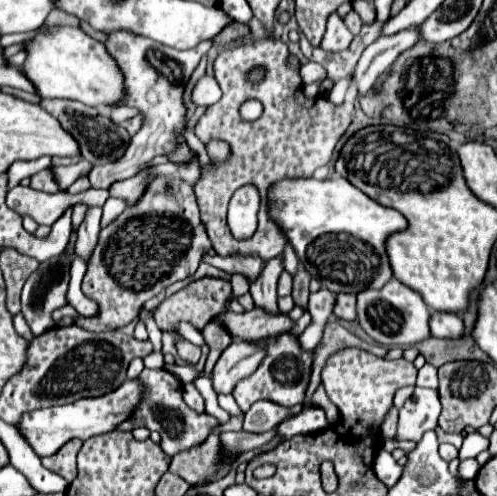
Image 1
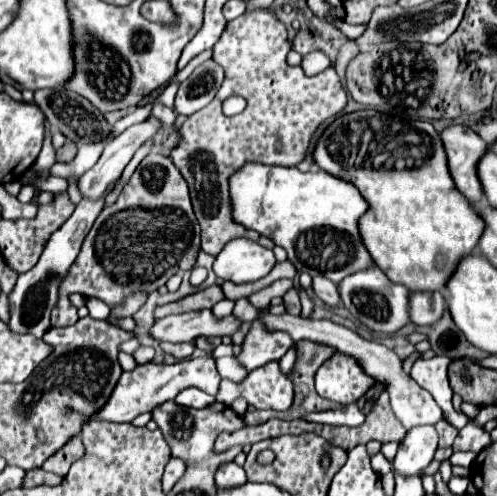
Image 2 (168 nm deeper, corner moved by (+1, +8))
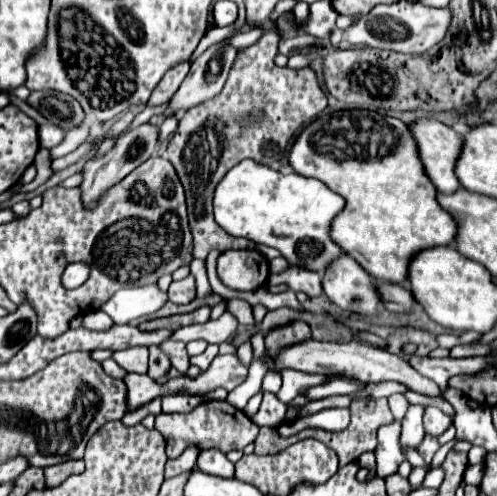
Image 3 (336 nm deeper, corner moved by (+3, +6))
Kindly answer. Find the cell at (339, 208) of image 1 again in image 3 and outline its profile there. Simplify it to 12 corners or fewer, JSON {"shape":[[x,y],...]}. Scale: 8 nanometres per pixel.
{"shape":[[253,160],[215,190],[215,222],[323,272],[345,198]]}

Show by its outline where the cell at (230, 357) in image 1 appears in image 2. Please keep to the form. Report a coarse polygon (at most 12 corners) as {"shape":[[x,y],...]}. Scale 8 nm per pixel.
{"shape":[[261,322],[241,346],[247,370],[281,360],[293,340],[287,332],[269,332]]}

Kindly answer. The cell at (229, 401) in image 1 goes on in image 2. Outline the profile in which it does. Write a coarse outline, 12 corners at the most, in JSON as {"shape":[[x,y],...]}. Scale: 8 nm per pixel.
{"shape":[[213,356],[123,372],[91,420],[131,422],[191,386],[215,396]]}

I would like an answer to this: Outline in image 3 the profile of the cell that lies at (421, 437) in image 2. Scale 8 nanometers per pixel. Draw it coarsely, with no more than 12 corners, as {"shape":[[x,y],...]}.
{"shape":[[409,406],[401,448],[417,448],[423,438],[423,406]]}

